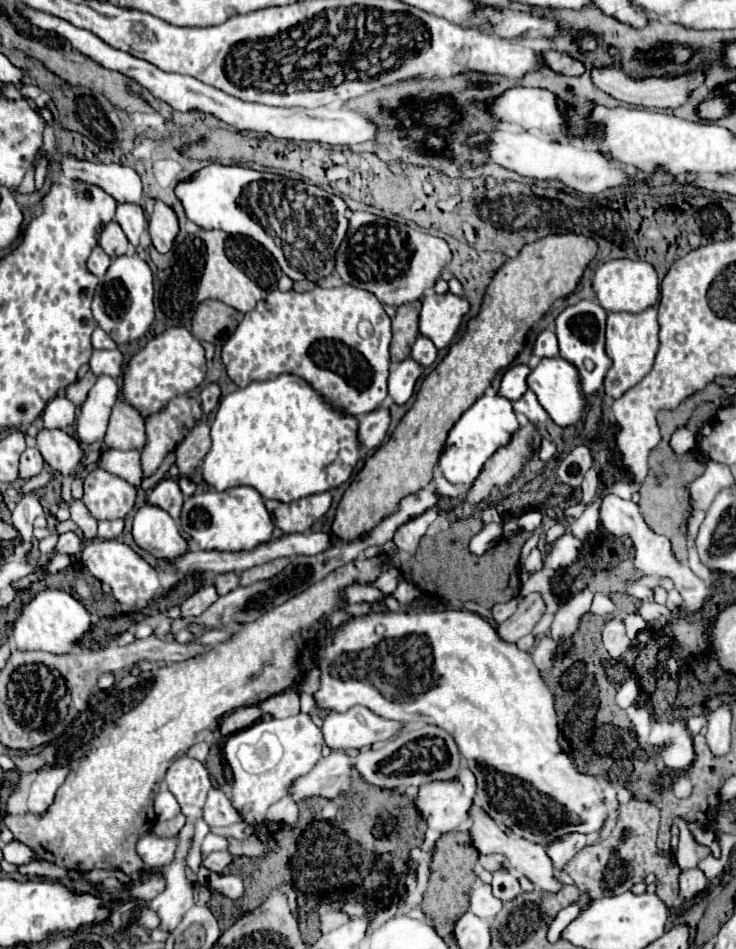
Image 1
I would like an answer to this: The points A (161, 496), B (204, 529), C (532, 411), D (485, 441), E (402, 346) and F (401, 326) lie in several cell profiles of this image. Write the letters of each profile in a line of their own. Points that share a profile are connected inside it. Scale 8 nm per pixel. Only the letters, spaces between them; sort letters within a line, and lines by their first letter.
A
B
C
D
E F

